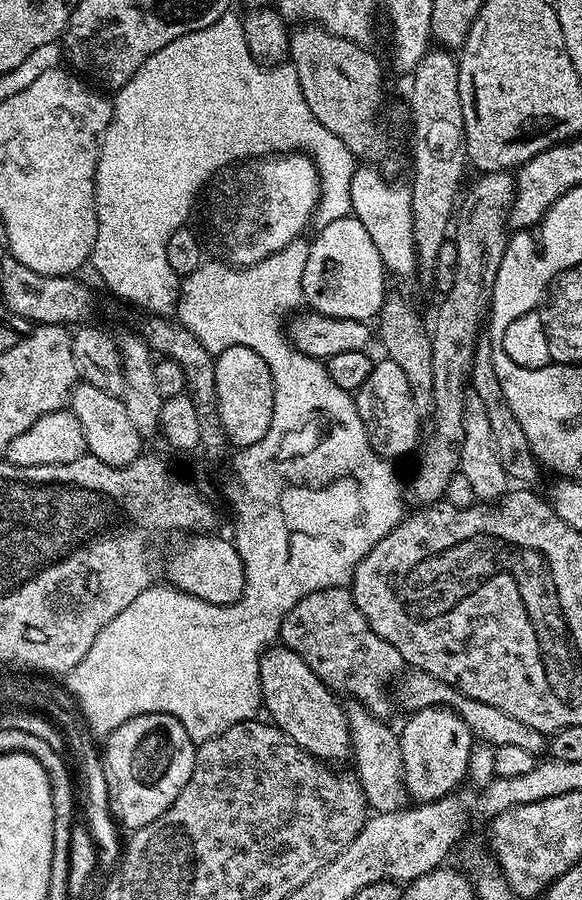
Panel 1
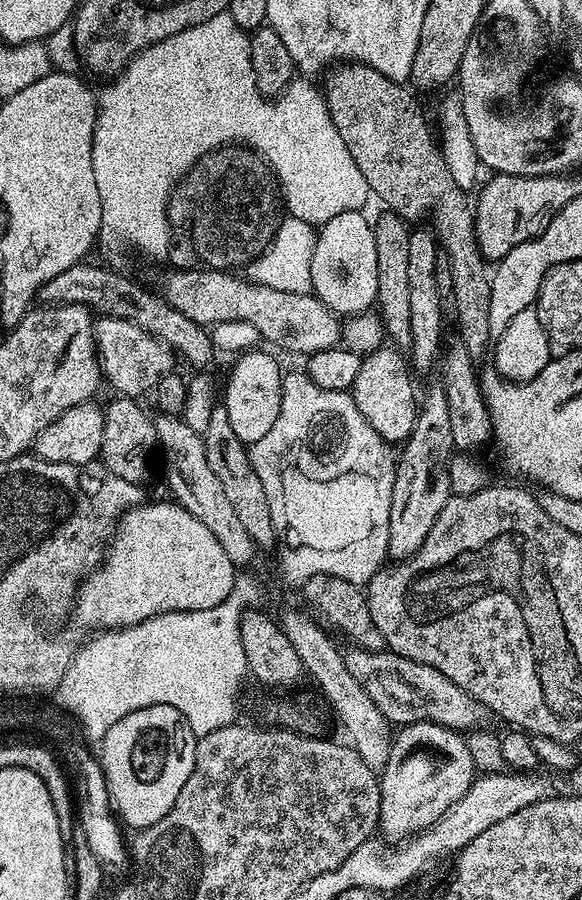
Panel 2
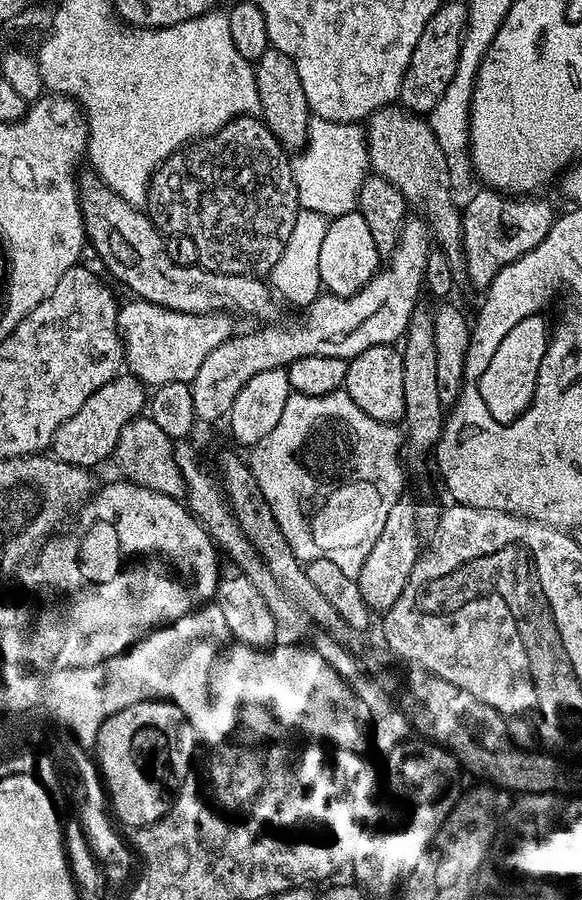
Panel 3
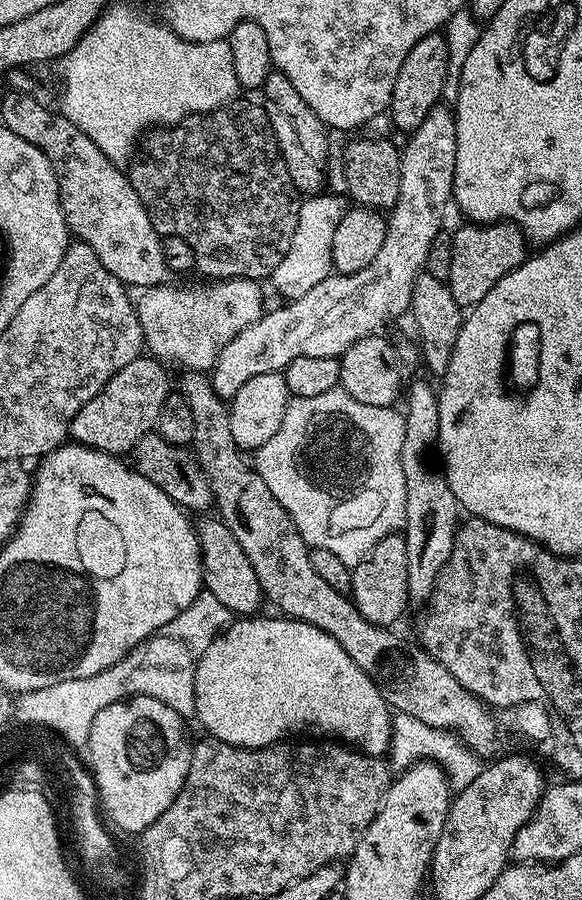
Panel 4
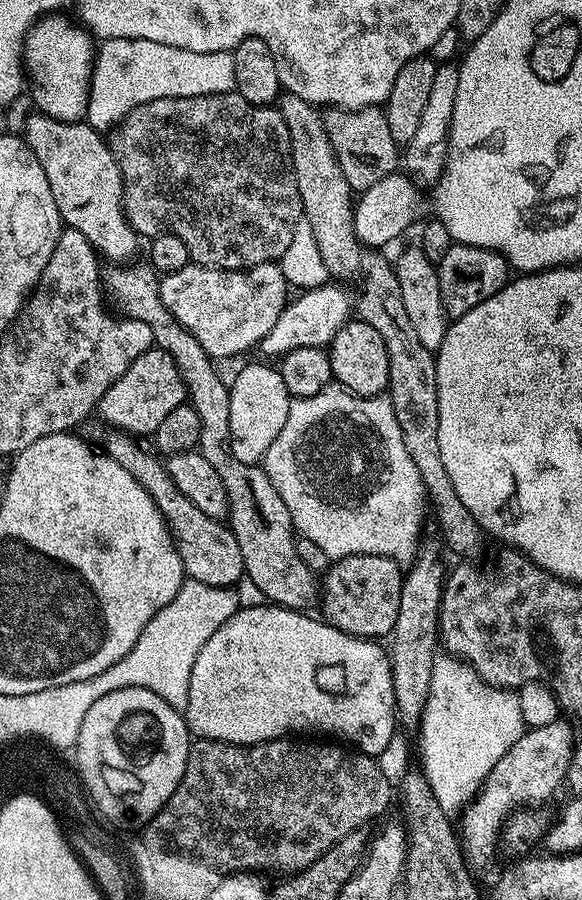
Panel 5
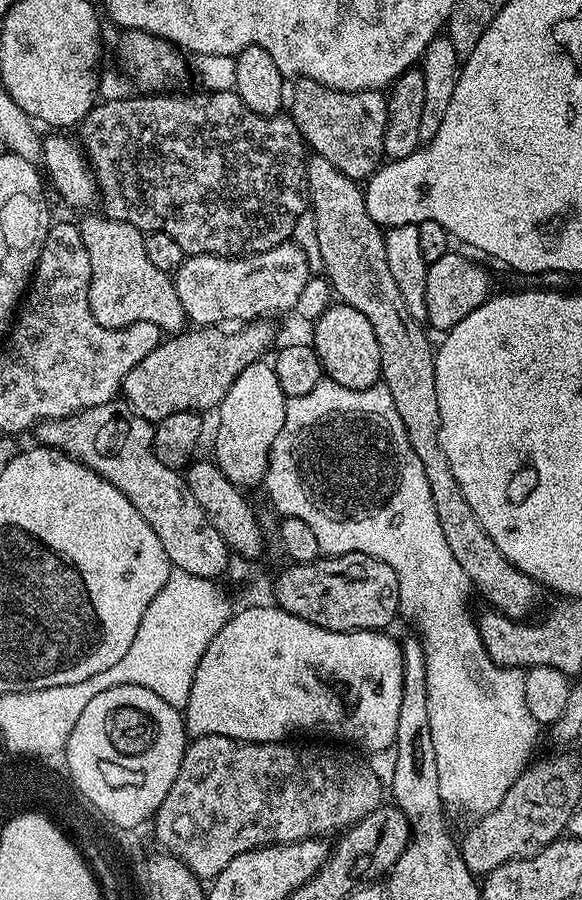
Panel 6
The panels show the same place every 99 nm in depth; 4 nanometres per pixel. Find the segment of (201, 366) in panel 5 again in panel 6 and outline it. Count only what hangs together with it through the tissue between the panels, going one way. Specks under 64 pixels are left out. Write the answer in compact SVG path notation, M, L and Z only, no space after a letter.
M103 214L86 217L78 227L88 255L88 309L96 323L103 328L123 328L134 322L154 322L164 334L185 331L189 319L178 302L173 277L146 258L145 233Z

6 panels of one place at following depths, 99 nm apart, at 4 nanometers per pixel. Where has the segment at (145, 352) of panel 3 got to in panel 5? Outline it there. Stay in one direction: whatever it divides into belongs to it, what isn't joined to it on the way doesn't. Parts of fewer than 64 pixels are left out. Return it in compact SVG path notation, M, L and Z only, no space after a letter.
M189 262L169 276L160 276L160 297L187 332L192 334L213 358L236 356L255 349L278 322L285 304L289 303L290 285L279 263L259 264L253 268L207 268Z

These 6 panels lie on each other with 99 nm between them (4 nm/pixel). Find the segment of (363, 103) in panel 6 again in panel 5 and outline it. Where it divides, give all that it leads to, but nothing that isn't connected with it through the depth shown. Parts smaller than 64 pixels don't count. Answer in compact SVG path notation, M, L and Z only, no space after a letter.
M383 107L361 108L358 112L347 112L345 108L328 108L323 113L323 118L330 146L353 193L365 192L374 186L374 182L382 182L382 178L397 171L398 145L390 134L390 122L386 122Z

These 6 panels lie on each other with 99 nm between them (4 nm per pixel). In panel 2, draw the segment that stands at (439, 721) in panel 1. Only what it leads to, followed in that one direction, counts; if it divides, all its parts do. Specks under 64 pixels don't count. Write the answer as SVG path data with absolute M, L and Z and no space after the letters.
M418 722L403 725L395 733L390 750L390 758L386 762L383 772L379 773L380 782L380 822L379 831L383 839L388 842L407 840L410 836L429 828L435 820L442 818L446 810L472 785L478 769L472 763L467 739L461 733L434 722Z

